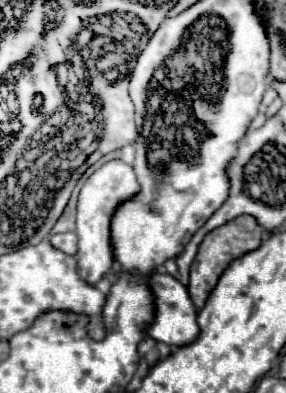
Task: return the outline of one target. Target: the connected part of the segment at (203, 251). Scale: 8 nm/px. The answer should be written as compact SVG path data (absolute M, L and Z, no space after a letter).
M242 215L214 231L210 231L204 241L200 243L198 247L198 255L192 263L192 269L190 269L190 299L194 303L194 307L200 311L204 305L206 305L206 299L210 297L210 293L214 291L214 287L218 285L218 279L222 277L222 273L226 271L228 263L250 253L257 249L262 242L267 238L267 234L263 227L258 225L254 217L250 215Z

